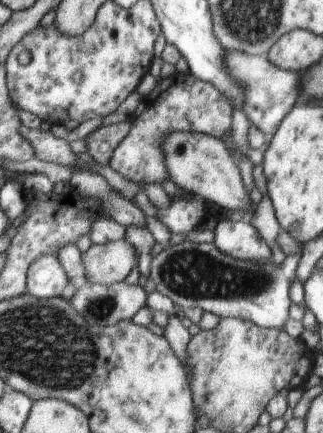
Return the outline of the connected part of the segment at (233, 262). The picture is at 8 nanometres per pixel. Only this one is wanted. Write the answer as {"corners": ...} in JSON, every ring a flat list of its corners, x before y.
{"corners":[[183,242,164,246,153,258,150,275,157,291,182,308,201,308,220,319,236,318,249,321,261,328,284,331,289,322,290,287,296,280,296,270,302,252,286,256,281,263,250,261,233,258,213,244]]}

